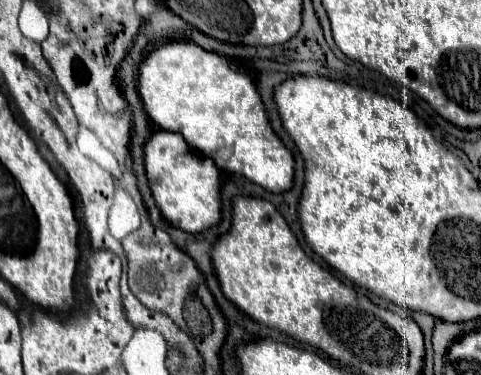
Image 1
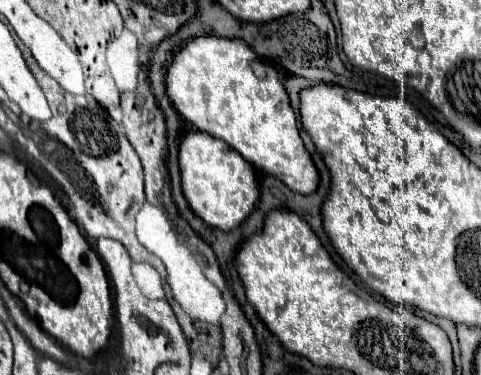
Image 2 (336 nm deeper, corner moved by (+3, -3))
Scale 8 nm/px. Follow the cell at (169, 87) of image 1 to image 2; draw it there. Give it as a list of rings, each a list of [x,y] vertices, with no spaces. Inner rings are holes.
[[[199,36],[189,40],[169,62],[165,84],[167,84],[169,100],[173,102],[173,106],[177,106],[177,112],[187,122],[197,126],[201,132],[207,132],[227,142],[251,166],[255,166],[255,170],[275,176],[285,186],[289,186],[289,190],[297,194],[315,192],[319,176],[297,132],[295,114],[291,110],[287,92],[279,80],[279,72],[273,66],[267,66],[265,70],[265,64],[245,42],[217,38],[217,36]]]

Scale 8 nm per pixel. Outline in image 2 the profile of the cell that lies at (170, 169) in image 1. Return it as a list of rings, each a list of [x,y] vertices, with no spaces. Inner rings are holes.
[[[189,132],[181,138],[179,146],[179,170],[183,196],[191,210],[207,224],[219,230],[237,228],[253,210],[259,200],[259,188],[253,166],[245,158],[231,150],[223,140],[217,140],[205,132]]]

